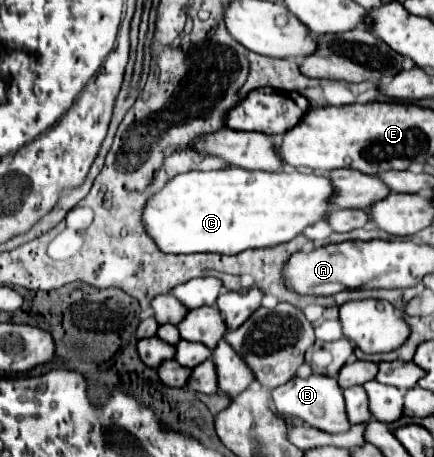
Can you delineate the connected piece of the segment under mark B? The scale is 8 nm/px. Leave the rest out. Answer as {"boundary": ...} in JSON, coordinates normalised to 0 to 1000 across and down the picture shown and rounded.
{"boundary":[[[710,794],[696,796],[680,823],[654,845],[627,853],[627,875],[636,884],[641,906],[650,910],[682,910],[696,915],[705,928],[747,941],[747,945],[797,945],[806,923],[793,893],[788,849],[779,845],[779,832],[765,823],[728,818]]]}

